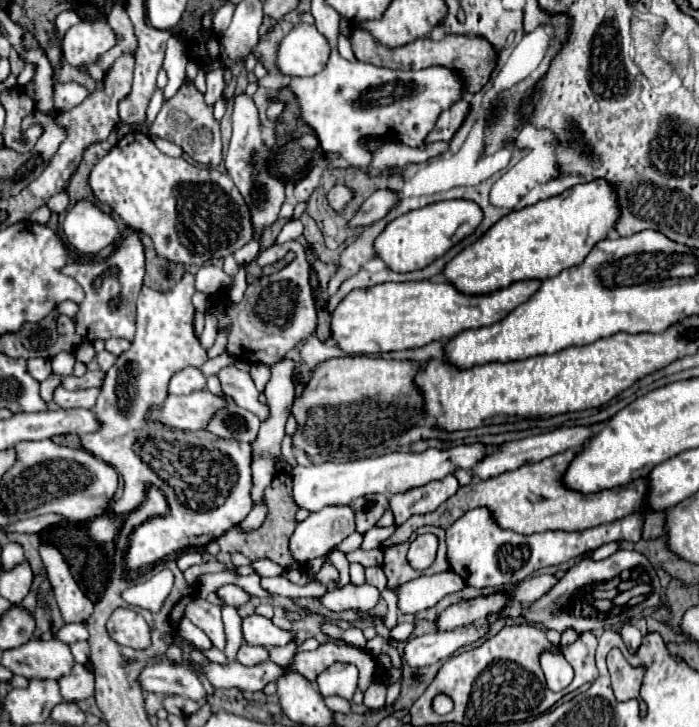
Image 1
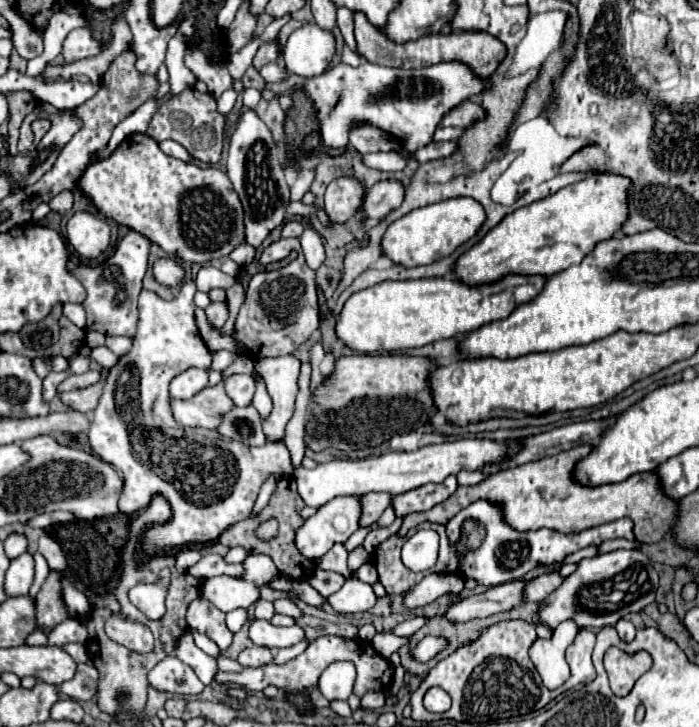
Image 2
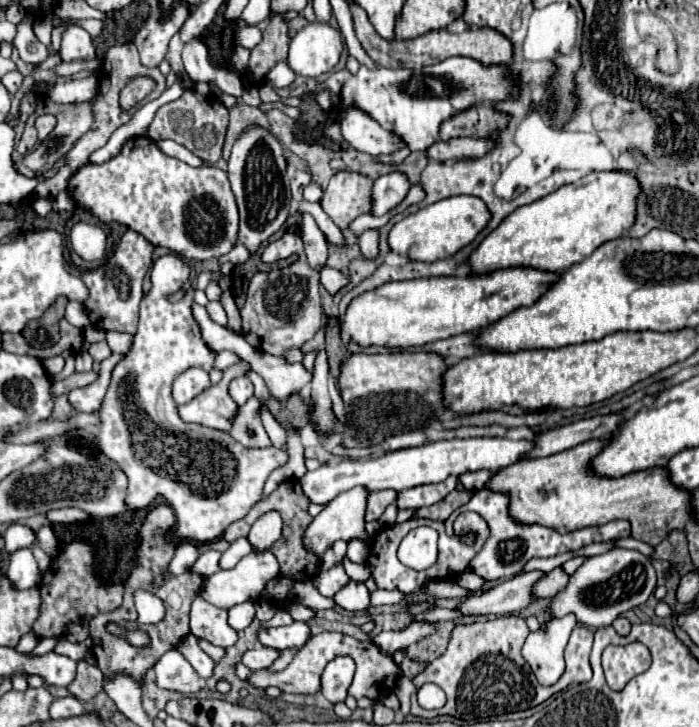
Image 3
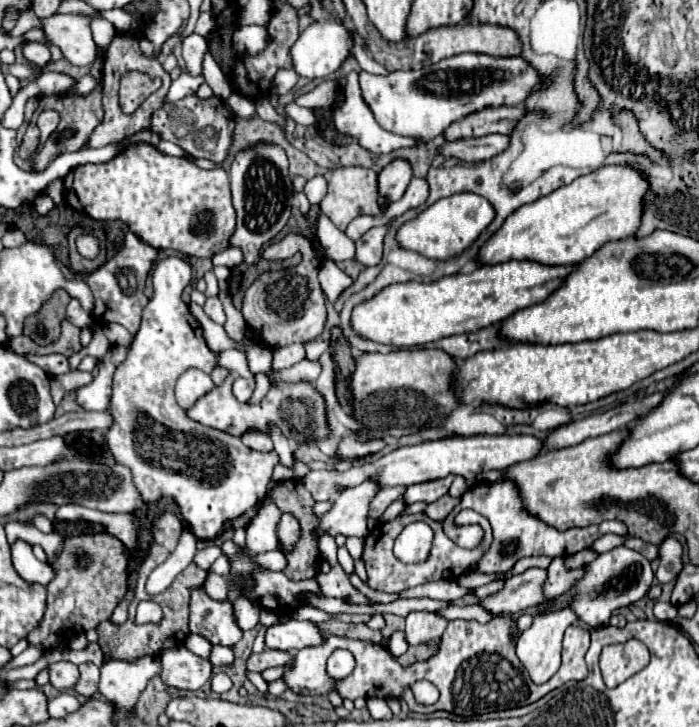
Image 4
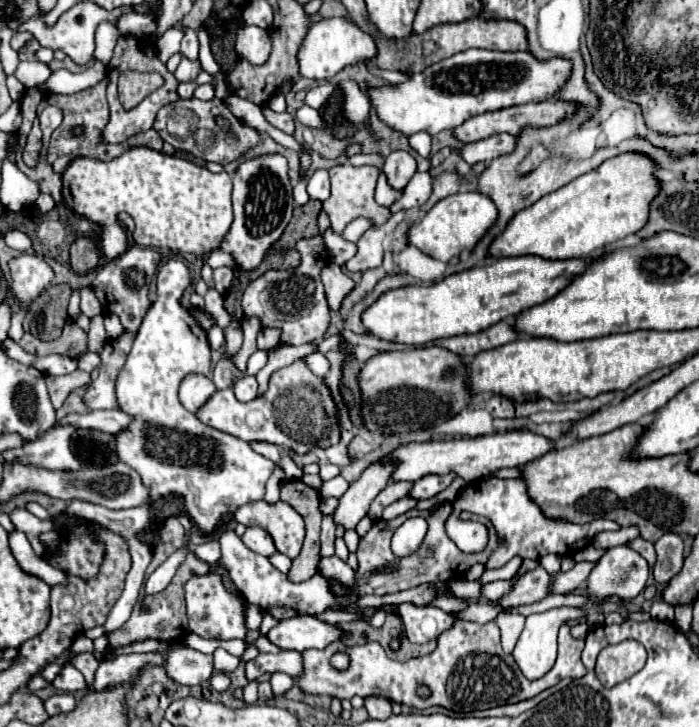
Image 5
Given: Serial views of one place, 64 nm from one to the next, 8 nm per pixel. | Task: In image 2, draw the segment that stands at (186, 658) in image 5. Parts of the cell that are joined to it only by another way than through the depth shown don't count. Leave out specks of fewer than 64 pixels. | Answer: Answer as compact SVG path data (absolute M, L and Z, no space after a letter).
M174 654L160 660L148 672L148 682L152 688L170 694L200 694L204 690L204 684L194 670Z

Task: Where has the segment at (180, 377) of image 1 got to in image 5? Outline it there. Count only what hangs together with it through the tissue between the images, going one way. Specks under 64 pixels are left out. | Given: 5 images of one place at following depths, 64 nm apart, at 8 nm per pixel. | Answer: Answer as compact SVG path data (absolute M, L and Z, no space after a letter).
M202 374L186 376L186 380L182 380L182 384L180 384L180 402L184 404L186 410L198 412L210 400L210 396L214 392L216 392L216 388L206 376L202 376Z

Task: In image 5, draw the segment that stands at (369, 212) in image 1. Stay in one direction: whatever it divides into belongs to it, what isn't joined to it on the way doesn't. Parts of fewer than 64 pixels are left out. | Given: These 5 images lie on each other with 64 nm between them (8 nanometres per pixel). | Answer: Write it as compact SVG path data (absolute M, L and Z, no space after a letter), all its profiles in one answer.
M394 150L386 158L384 172L390 186L404 188L410 182L410 178L416 174L416 160L404 150Z

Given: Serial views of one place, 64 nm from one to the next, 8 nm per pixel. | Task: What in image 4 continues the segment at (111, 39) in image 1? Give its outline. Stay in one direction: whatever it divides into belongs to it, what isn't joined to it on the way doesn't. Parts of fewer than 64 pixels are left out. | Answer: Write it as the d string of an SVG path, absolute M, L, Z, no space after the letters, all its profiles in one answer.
M30 10L20 16L10 36L20 36L30 28L40 28L46 36L46 42L58 46L68 62L74 66L90 66L96 58L90 20L92 16L84 14L56 14L50 18L38 18Z

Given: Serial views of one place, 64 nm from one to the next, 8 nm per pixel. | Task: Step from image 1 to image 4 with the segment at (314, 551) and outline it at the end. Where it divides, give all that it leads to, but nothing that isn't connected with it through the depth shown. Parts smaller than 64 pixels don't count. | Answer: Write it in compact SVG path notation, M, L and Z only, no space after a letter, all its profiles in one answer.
M368 478L362 484L340 492L334 500L332 510L320 518L318 534L328 532L328 534L364 538L368 534L368 528L366 528L368 504L378 490L380 490L380 484L374 478Z

